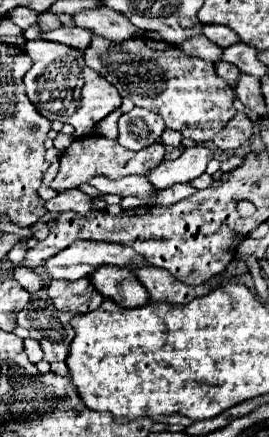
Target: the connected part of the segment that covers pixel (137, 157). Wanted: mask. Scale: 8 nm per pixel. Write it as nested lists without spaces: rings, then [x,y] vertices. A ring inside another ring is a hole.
[[[102,135],[80,137],[76,141],[72,141],[72,145],[62,153],[60,171],[54,177],[54,181],[50,183],[50,189],[54,189],[56,193],[76,189],[82,183],[88,183],[88,179],[92,179],[96,175],[104,175],[108,179],[120,179],[126,175],[146,175],[146,171],[152,171],[162,161],[162,157],[164,157],[164,145],[160,145],[160,143],[156,143],[156,149],[144,147],[140,151],[128,151],[118,141],[106,139]]]

